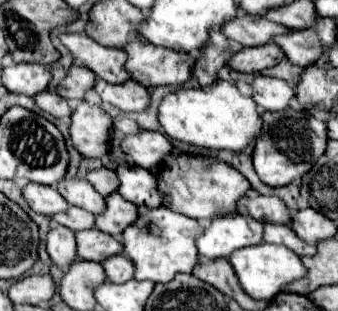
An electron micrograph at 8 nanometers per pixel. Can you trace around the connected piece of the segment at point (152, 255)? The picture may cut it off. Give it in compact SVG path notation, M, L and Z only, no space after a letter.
M140 207L138 221L122 233L124 255L134 261L138 281L148 279L154 283L170 283L176 273L192 273L192 269L200 263L196 249L198 235L202 235L202 227L196 219L174 213L168 207Z

